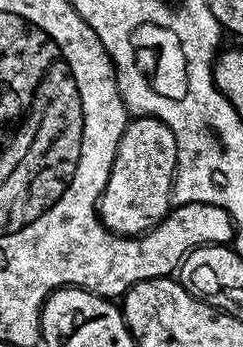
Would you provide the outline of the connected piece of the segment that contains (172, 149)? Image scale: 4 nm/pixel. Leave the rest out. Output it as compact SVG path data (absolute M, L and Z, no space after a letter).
M138 115L127 120L126 129L118 140L108 183L104 187L102 198L98 201L98 215L102 219L102 224L112 233L141 235L147 229L153 229L154 226L165 221L167 213L172 209L174 174L177 172L176 135L172 135L169 127L160 119L145 115Z

